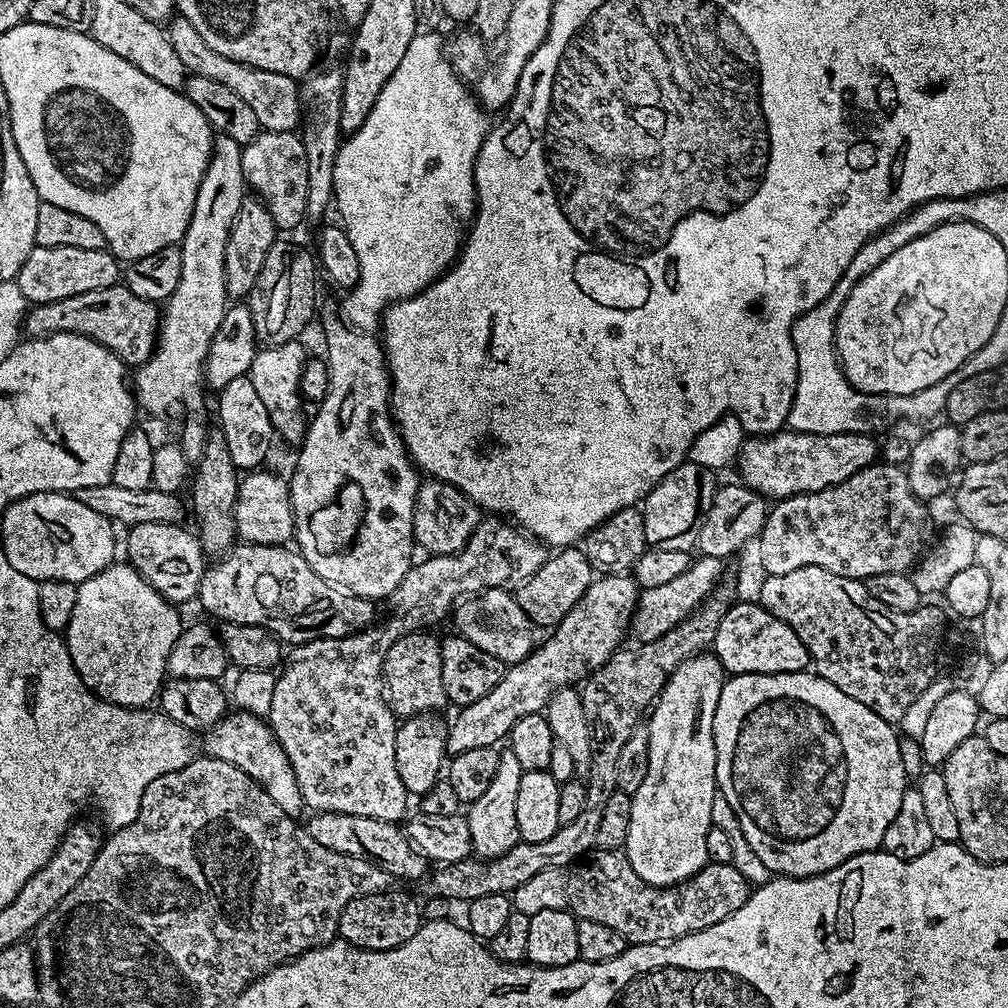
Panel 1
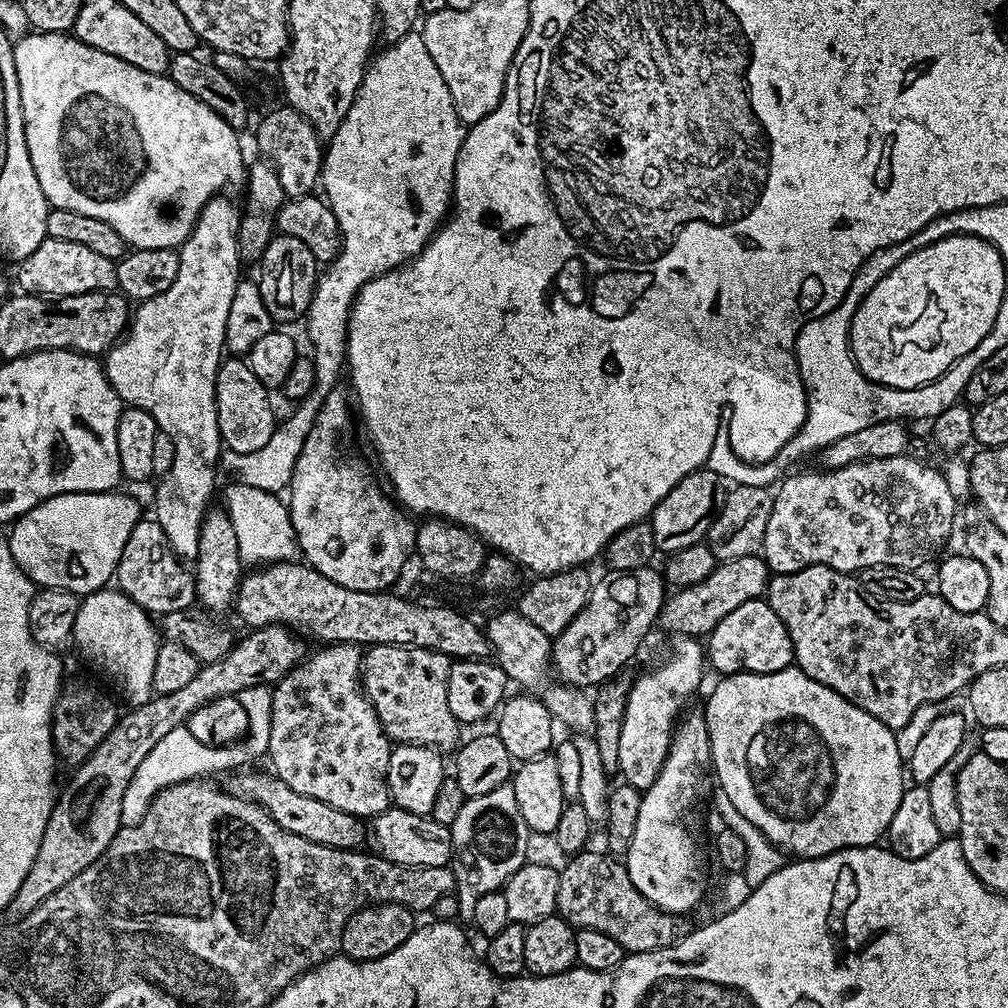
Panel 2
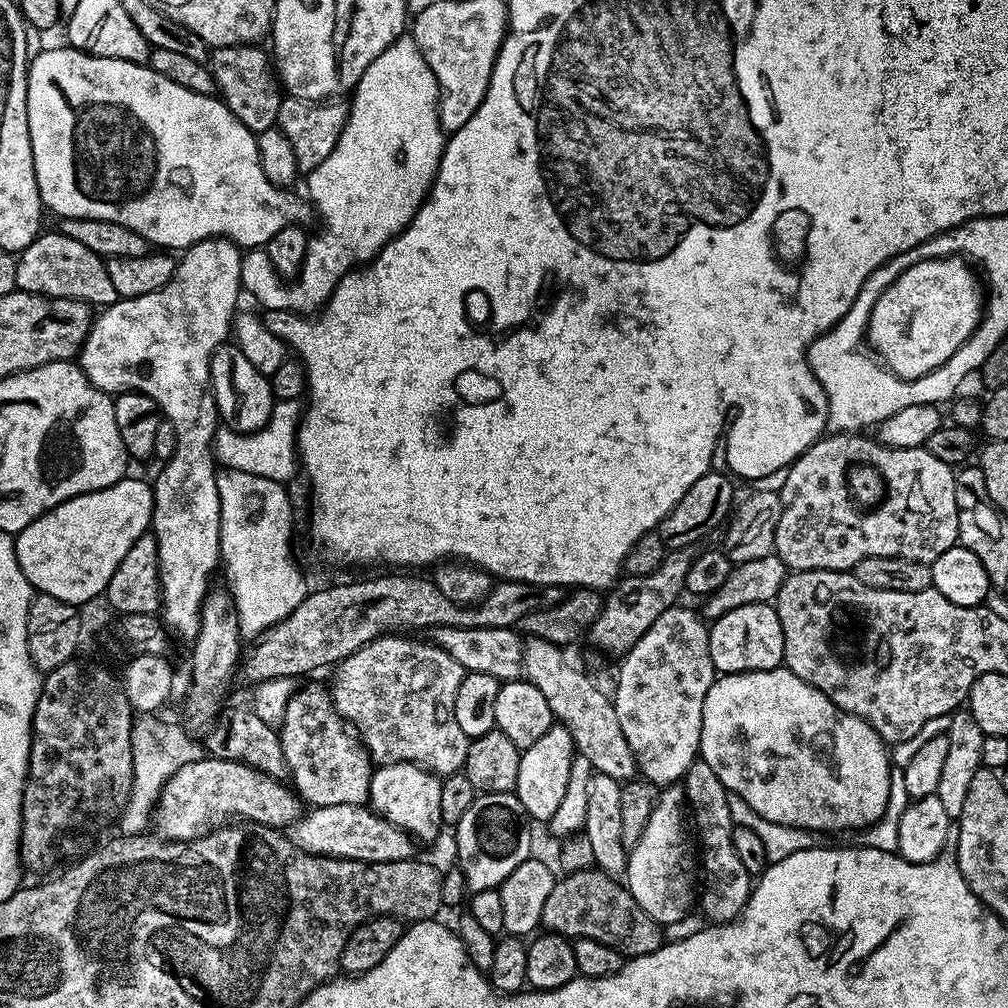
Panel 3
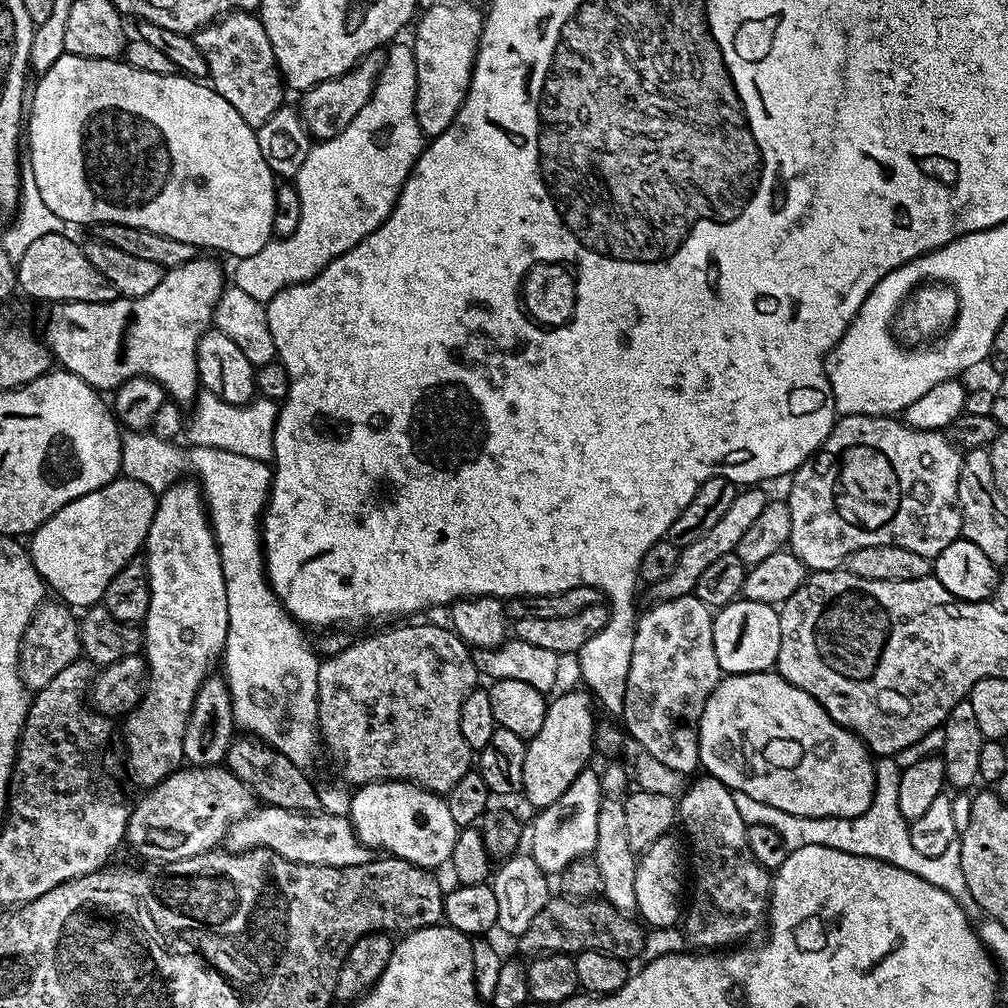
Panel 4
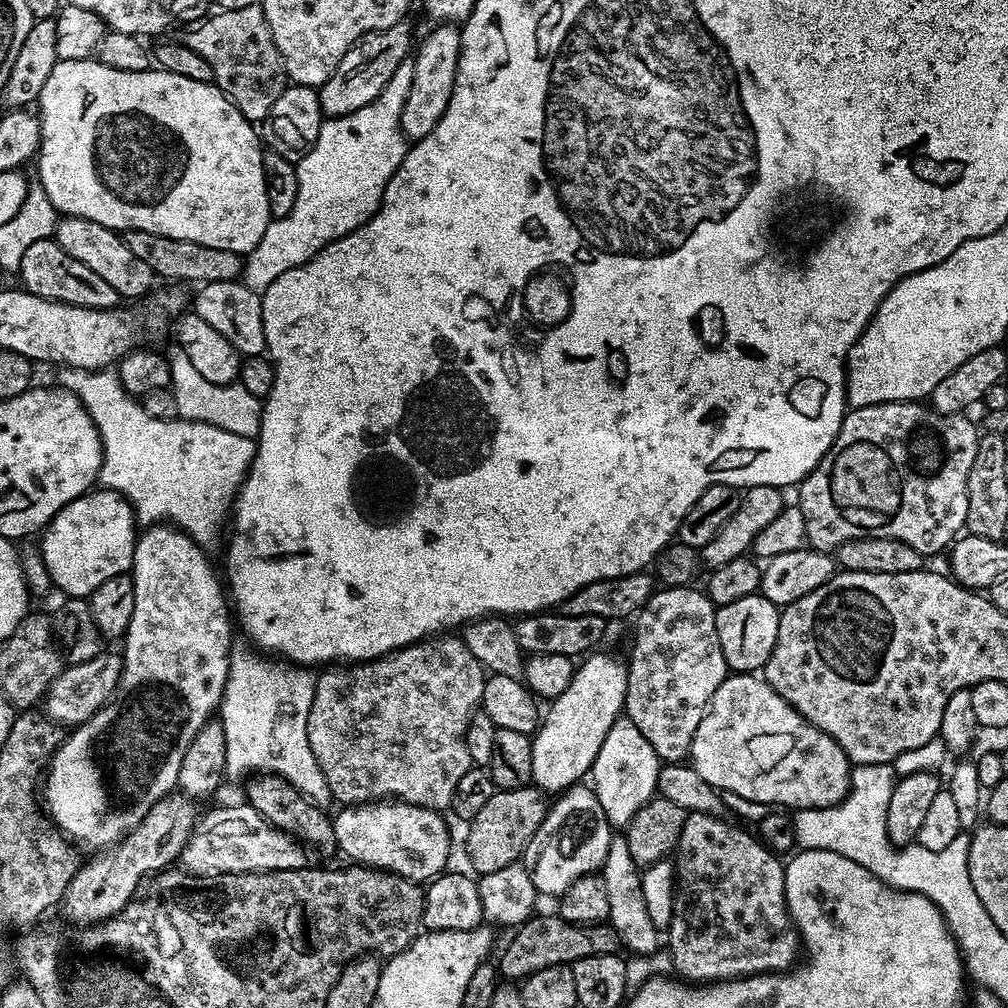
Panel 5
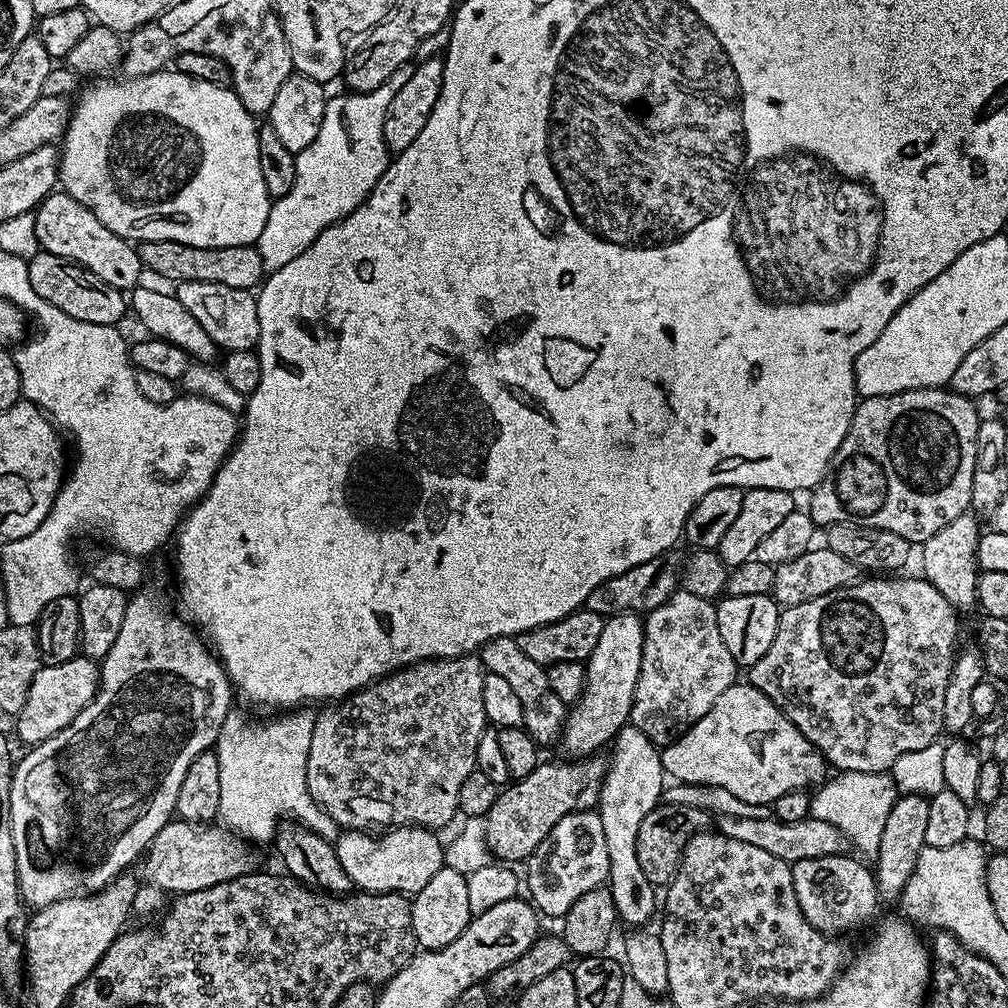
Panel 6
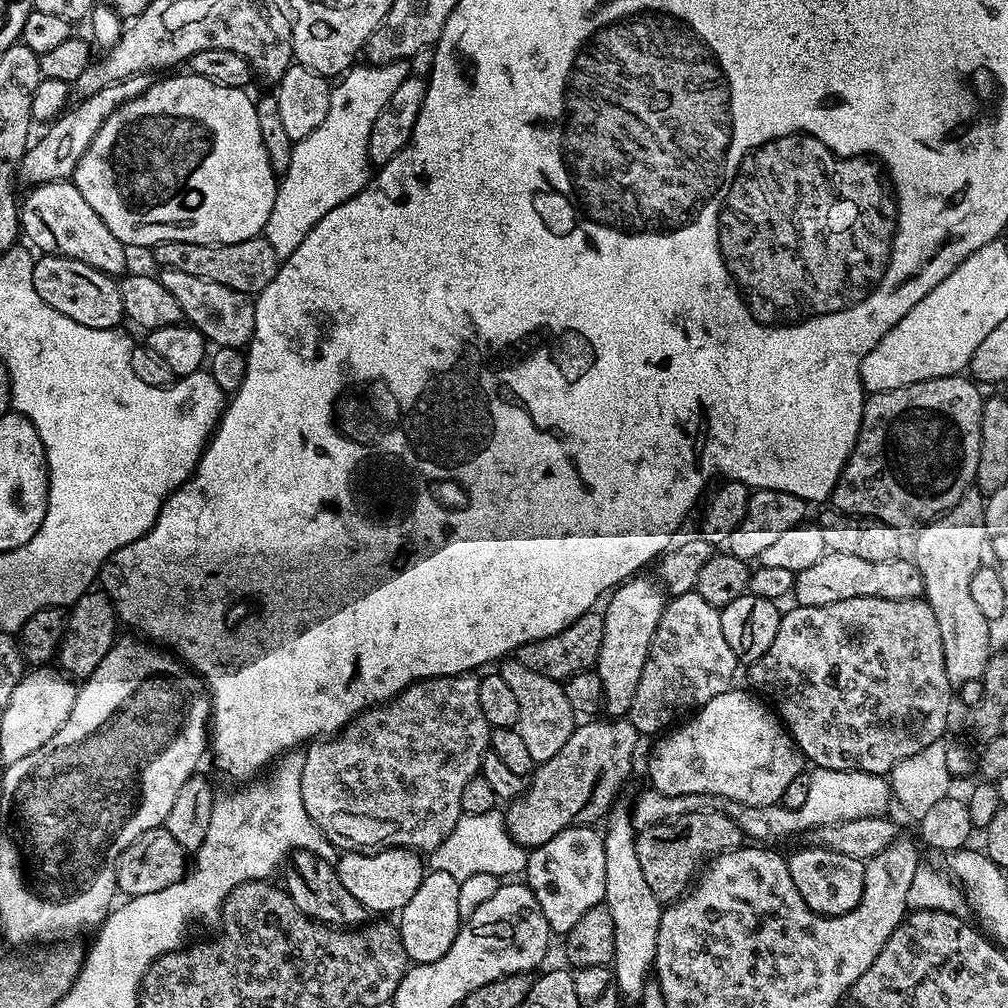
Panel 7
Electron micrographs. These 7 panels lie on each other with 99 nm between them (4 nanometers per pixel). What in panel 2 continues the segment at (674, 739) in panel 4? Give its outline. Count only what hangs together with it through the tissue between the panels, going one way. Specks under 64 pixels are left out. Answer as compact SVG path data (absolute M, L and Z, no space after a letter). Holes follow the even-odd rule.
M676 636L673 641L672 653L657 668L631 681L624 708L622 735L618 738L619 775L623 783L641 790L654 786L654 778L658 778L668 757L672 733L682 713L689 707L687 704L691 702L692 695L699 690L700 679L706 669L706 652L699 639Z

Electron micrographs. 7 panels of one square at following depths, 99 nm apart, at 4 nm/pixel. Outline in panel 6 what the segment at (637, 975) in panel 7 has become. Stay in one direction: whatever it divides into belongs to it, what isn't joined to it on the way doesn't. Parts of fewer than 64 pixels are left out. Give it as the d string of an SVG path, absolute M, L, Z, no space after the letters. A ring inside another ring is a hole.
M631 724L624 726L612 743L612 756L609 757L607 774L596 811L602 820L605 833L607 857L610 859L608 887L614 898L617 917L621 923L642 926L658 908L656 886L649 882L638 863L637 836L642 819L656 808L666 786L666 773L661 764L657 745L652 744L640 730Z

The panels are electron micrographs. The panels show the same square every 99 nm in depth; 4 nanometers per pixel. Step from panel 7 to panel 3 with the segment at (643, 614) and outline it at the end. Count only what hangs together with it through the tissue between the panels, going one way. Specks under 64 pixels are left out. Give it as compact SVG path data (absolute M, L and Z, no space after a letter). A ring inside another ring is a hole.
M554 726L534 742L534 746L523 749L518 762L518 782L514 789L522 802L526 814L533 821L547 822L554 818L554 810L562 803L566 794L566 782L570 782L570 766L578 755L576 743L572 741L570 730Z

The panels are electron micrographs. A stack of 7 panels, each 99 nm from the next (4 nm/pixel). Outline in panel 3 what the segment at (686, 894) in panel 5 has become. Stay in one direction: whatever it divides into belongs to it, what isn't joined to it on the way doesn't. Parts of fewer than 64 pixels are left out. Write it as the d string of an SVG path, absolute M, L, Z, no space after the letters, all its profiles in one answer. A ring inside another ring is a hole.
M703 758L692 763L688 775L682 781L682 787L691 819L692 816L696 819L694 832L698 837L698 864L702 869L702 887L698 892L699 911L713 925L729 924L747 906L754 887L753 876L746 874L746 866L742 866L742 858L738 858L738 850L734 850L734 825L730 806L727 805L729 791Z

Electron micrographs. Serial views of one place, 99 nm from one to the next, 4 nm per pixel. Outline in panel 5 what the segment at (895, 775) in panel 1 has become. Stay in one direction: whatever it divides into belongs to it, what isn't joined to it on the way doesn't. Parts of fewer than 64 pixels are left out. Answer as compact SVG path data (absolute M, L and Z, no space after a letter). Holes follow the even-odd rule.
M729 674L722 682L722 686L718 686L714 698L708 703L708 712L702 718L702 722L694 734L690 763L692 768L698 770L698 774L702 774L702 778L706 778L706 782L710 782L710 786L714 786L717 790L733 791L734 794L741 795L742 798L749 799L752 802L760 802L769 806L783 806L788 810L798 808L829 808L834 804L839 804L847 795L850 783L850 761L847 754L838 746L838 742L834 742L822 730L815 728L805 716L800 716L798 710L794 710L794 706L790 706L790 702L786 702L786 698L779 696L768 685L767 680L756 674Z

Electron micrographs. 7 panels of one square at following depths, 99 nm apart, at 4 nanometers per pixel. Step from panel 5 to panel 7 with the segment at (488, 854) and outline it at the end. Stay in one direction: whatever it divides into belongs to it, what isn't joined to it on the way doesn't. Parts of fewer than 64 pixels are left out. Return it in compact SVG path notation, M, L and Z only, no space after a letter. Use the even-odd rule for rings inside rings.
M592 718L577 723L562 750L533 771L524 793L507 805L505 826L514 842L531 850L550 842L554 834L573 826L603 821L616 804L620 787L632 776L636 743L642 740L627 718Z

